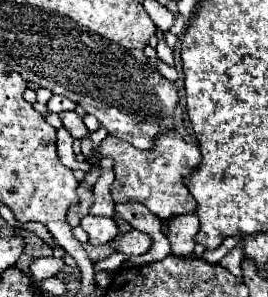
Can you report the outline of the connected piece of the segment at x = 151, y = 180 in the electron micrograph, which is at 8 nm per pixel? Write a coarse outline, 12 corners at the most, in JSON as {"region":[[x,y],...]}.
{"region":[[171,128],[151,150],[109,134],[85,162],[113,158],[115,204],[163,222],[195,210],[183,184],[199,146]]}

